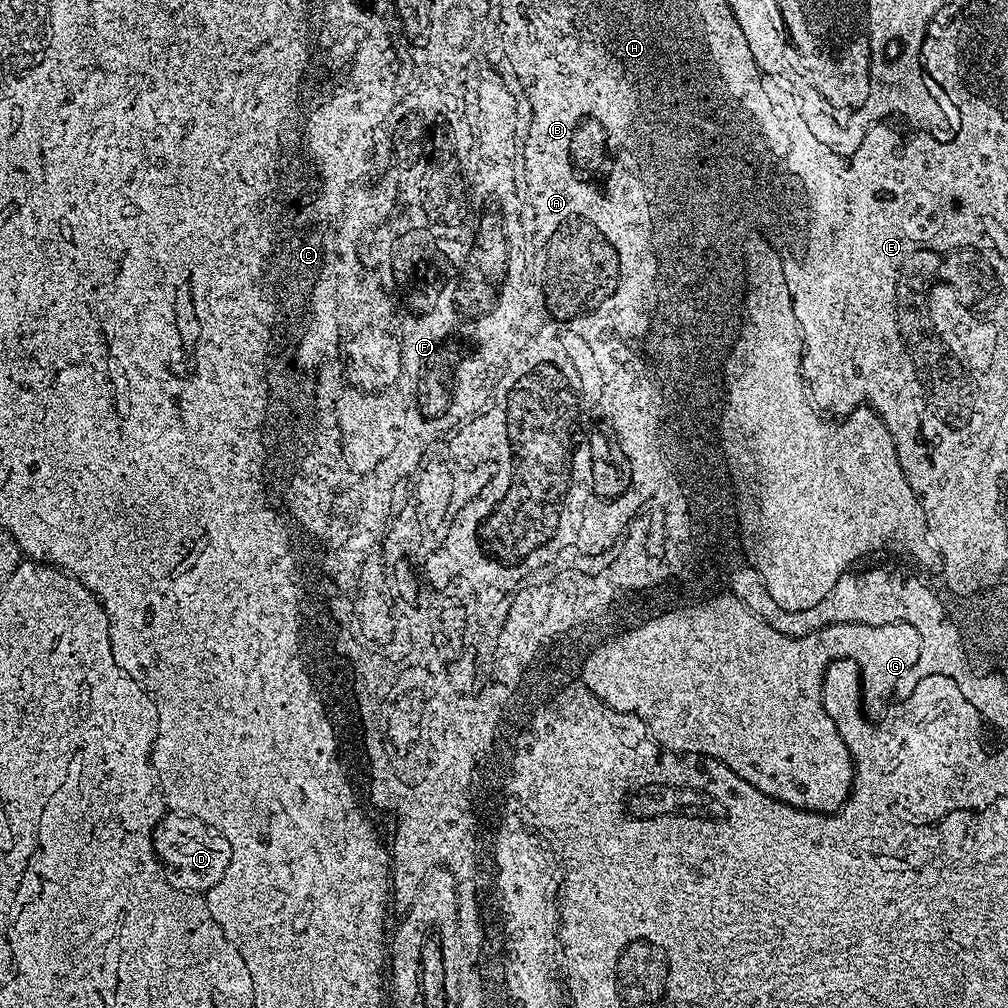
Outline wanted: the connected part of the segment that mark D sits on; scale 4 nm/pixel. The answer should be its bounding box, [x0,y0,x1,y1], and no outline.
[152,811,234,894]

